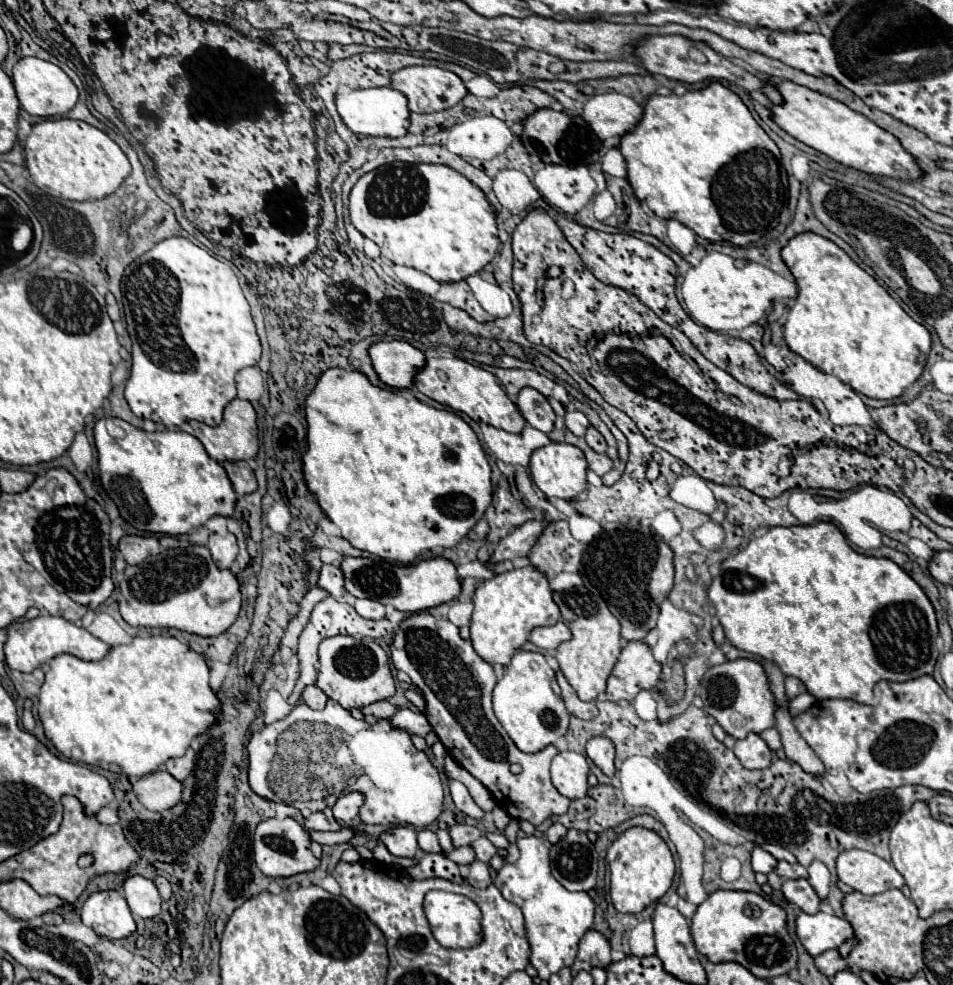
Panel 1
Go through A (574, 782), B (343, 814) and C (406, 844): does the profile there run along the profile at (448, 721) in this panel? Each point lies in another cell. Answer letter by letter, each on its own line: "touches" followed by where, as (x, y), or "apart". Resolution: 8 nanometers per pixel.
A: touches (551, 778)
B: apart
C: apart

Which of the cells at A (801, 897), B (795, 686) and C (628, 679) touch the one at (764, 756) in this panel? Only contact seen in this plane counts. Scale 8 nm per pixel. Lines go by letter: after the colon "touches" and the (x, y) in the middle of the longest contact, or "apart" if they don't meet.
A: apart
B: apart
C: apart

